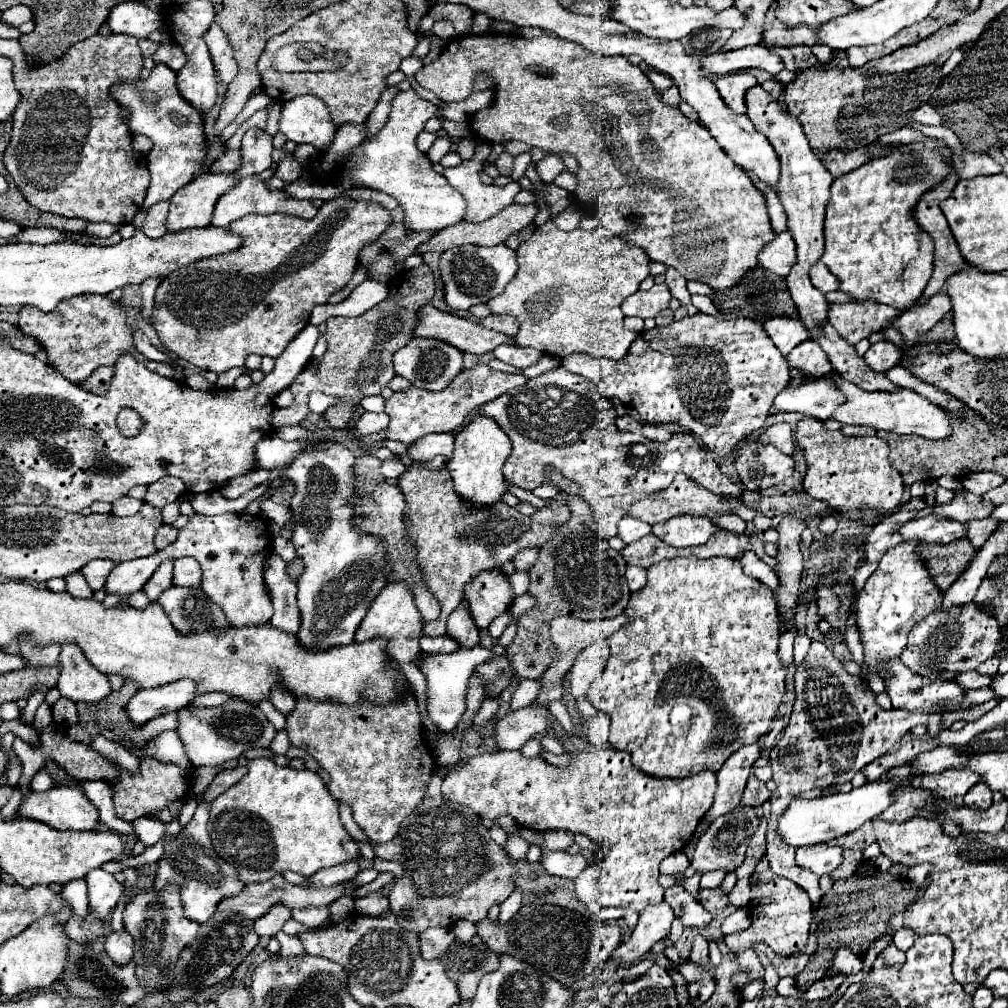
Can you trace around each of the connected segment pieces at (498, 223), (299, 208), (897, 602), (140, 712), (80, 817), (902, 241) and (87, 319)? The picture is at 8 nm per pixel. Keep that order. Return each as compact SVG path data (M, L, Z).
M510 204L508 208L504 208L500 214L496 214L494 218L490 220L484 220L480 224L472 224L472 222L458 222L456 226L448 226L446 230L440 230L436 232L430 242L424 242L420 248L418 248L418 254L426 254L426 252L446 252L450 248L456 248L456 246L462 246L462 244L476 244L476 246L496 246L496 244L502 244L506 242L508 236L512 236L514 232L520 232L522 228L530 226L534 222L538 214L538 208L536 204L530 204L530 206L520 206L520 204Z
M246 176L246 178L238 178L234 188L228 190L226 194L222 194L216 202L214 208L214 216L212 216L212 226L228 226L234 220L246 216L246 214L294 214L300 218L314 218L316 216L316 206L310 200L298 200L286 194L286 190L272 190L266 180L260 180L258 176Z
M904 540L892 550L884 554L876 572L866 580L860 596L856 598L856 624L864 646L866 666L862 668L862 678L870 672L886 678L884 662L900 658L906 648L906 640L910 630L928 614L942 606L942 592L930 576L926 562L918 556L922 542L920 540Z
M178 680L158 688L140 690L126 704L126 716L134 726L144 726L162 714L176 712L178 708L190 704L196 684L192 680Z
M58 786L48 792L30 792L22 800L18 808L18 816L44 822L54 830L90 830L92 832L92 830L98 830L98 822L100 822L98 808L76 786Z
M922 142L898 144L884 156L878 156L860 168L836 178L832 182L832 196L826 204L826 252L822 262L840 280L840 290L854 300L876 300L898 310L910 308L926 288L932 274L934 240L914 220L914 208L918 200L932 188L936 188L954 166L952 156L944 156Z
M84 294L78 298L70 298L70 302L62 302L62 306L58 306L58 310L52 310L50 314L32 306L24 306L18 314L18 328L28 336L38 338L48 352L50 364L74 384L86 380L100 366L114 366L122 354L130 354L138 362L146 364L148 370L160 376L174 378L176 374L176 368L172 364L152 362L136 350L132 342L132 328L126 322L126 308L110 302L106 296Z

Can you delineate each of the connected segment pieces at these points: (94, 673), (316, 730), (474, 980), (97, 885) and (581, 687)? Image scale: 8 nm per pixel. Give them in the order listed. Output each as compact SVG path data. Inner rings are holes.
M61 646L60 664L62 664L62 670L60 670L60 680L56 688L64 698L72 702L100 702L112 692L108 684L108 676L96 670L90 662L86 662L86 656L76 646Z
M406 694L398 702L382 708L366 704L338 706L330 702L310 702L306 698L296 698L296 712L286 718L286 732L292 746L304 748L330 774L330 794L338 802L344 802L352 808L356 824L366 832L370 842L390 842L398 834L402 820L424 800L426 784L436 770L436 762L430 758L430 748L422 732L418 702L412 694Z
M478 936L470 942L452 942L450 950L442 954L446 974L456 982L462 1000L472 1000L480 978L488 972L498 970L500 956L494 954Z
M102 868L90 870L84 878L88 884L88 910L94 914L96 920L108 922L114 906L118 904L124 888L122 884Z
M600 640L586 650L582 650L568 672L568 684L574 698L584 698L588 692L588 686L604 672L610 658L610 642Z

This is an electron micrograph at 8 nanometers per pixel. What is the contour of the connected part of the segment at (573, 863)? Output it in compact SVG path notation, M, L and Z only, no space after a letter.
M548 852L542 858L542 866L548 874L560 876L560 878L570 878L576 880L578 874L586 868L586 858L582 854L570 856L566 852Z

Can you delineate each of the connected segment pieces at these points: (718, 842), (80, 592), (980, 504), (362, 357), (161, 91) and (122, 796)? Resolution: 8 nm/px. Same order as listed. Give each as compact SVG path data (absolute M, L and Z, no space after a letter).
M740 806L738 810L732 810L732 812L716 818L712 822L712 826L708 828L708 832L698 840L698 846L696 846L692 862L690 862L692 868L698 872L708 872L708 870L732 872L732 870L736 870L744 860L750 836L754 834L754 828L758 824L760 824L760 820L758 820L754 808L750 808L750 806Z
M74 572L74 574L68 574L66 578L66 592L74 598L92 598L92 588L88 586L86 578L80 574L80 572Z
M958 490L954 492L954 500L950 504L928 506L926 512L938 514L940 518L954 518L958 522L968 522L968 520L988 518L994 512L994 508L996 506L992 502L984 502L980 496L968 490Z
M422 264L400 272L400 284L398 280L390 282L390 294L386 302L380 302L378 306L374 306L374 310L368 310L358 318L340 318L340 316L330 318L326 322L328 350L324 352L324 356L312 358L308 366L290 384L290 390L294 394L294 404L272 412L270 418L272 428L280 430L284 426L300 424L308 414L308 394L312 390L338 396L342 402L328 408L324 412L324 418L332 428L338 430L350 428L354 406L358 406L362 398L380 394L388 386L390 378L394 376L392 356L396 350L406 346L414 336L414 328L418 324L418 310L420 306L430 304L434 292L436 292L436 282L432 268Z
M156 64L150 72L150 78L138 80L136 84L118 84L112 86L112 96L120 106L130 110L128 128L132 134L144 134L154 142L152 152L148 154L150 170L150 188L144 200L144 210L154 204L168 200L176 190L180 190L190 180L200 174L210 172L206 158L206 136L204 136L204 118L198 108L186 102L176 86L176 72L164 64Z
M146 754L140 758L140 770L138 772L126 772L124 768L116 766L118 776L112 780L112 800L116 808L116 816L134 822L142 816L156 816L160 810L166 810L172 800L180 800L190 792L192 774L186 770L180 770L174 764L164 764L156 760L152 754Z

